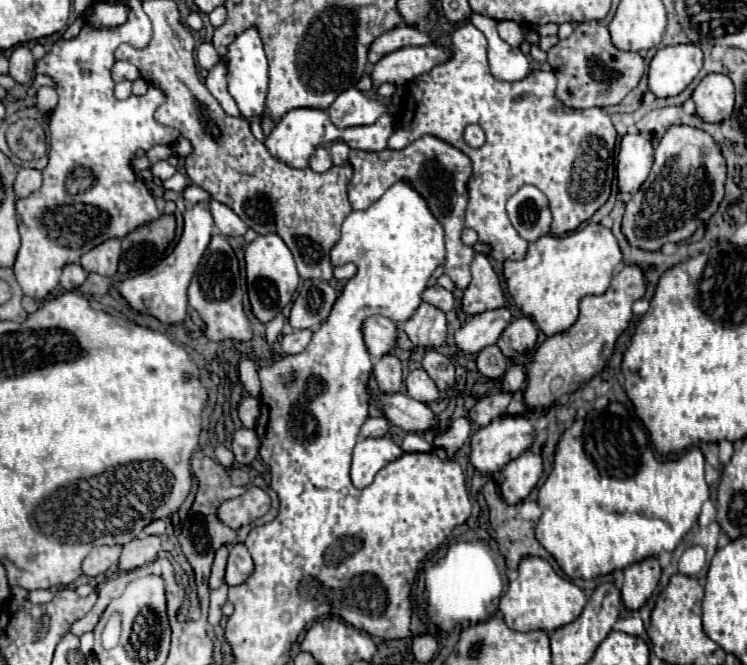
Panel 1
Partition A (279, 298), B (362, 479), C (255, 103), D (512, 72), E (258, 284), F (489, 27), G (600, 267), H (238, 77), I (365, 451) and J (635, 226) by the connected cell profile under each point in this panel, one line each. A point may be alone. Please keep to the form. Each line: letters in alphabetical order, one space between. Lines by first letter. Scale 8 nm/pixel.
A E
B I
C H
D F
G
J

